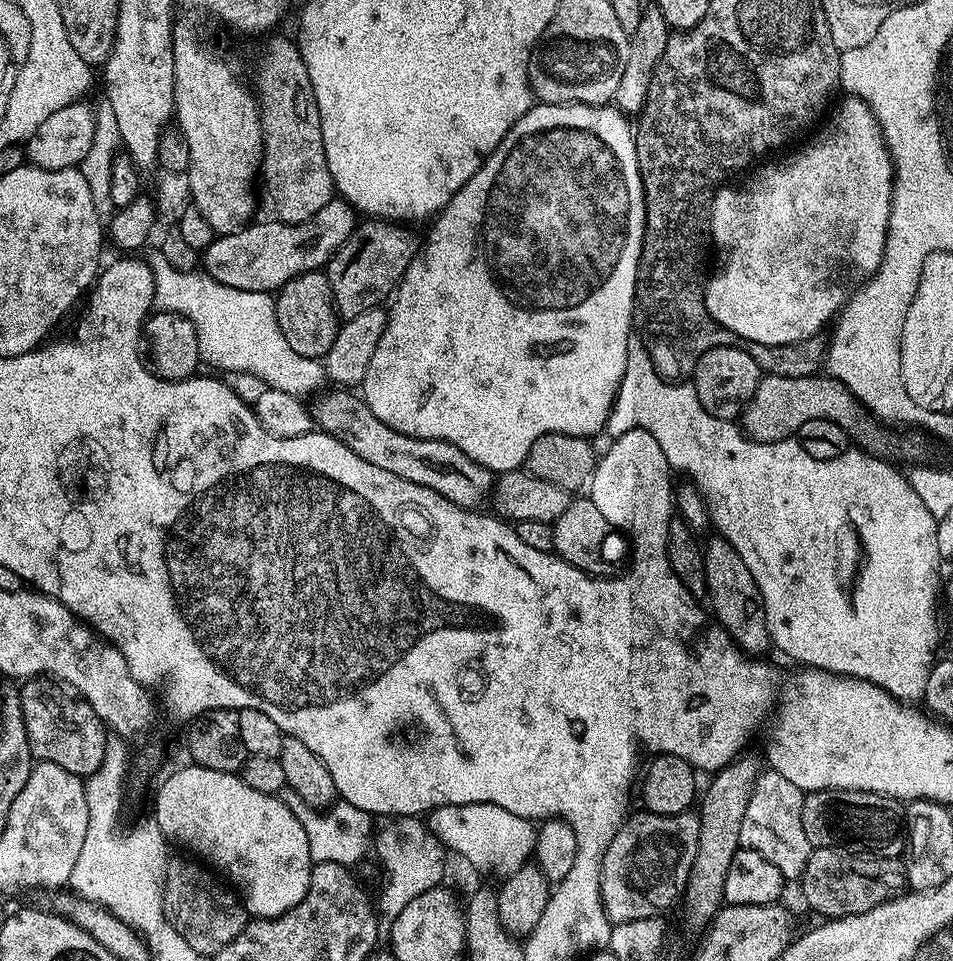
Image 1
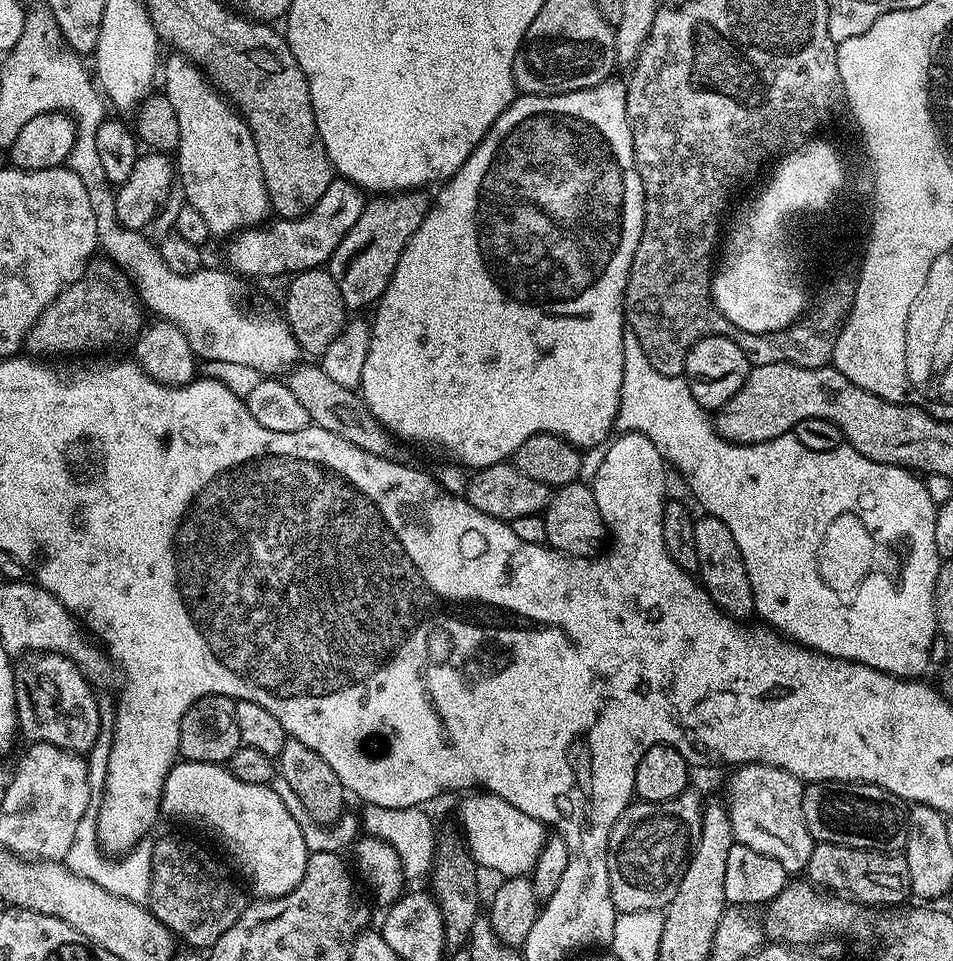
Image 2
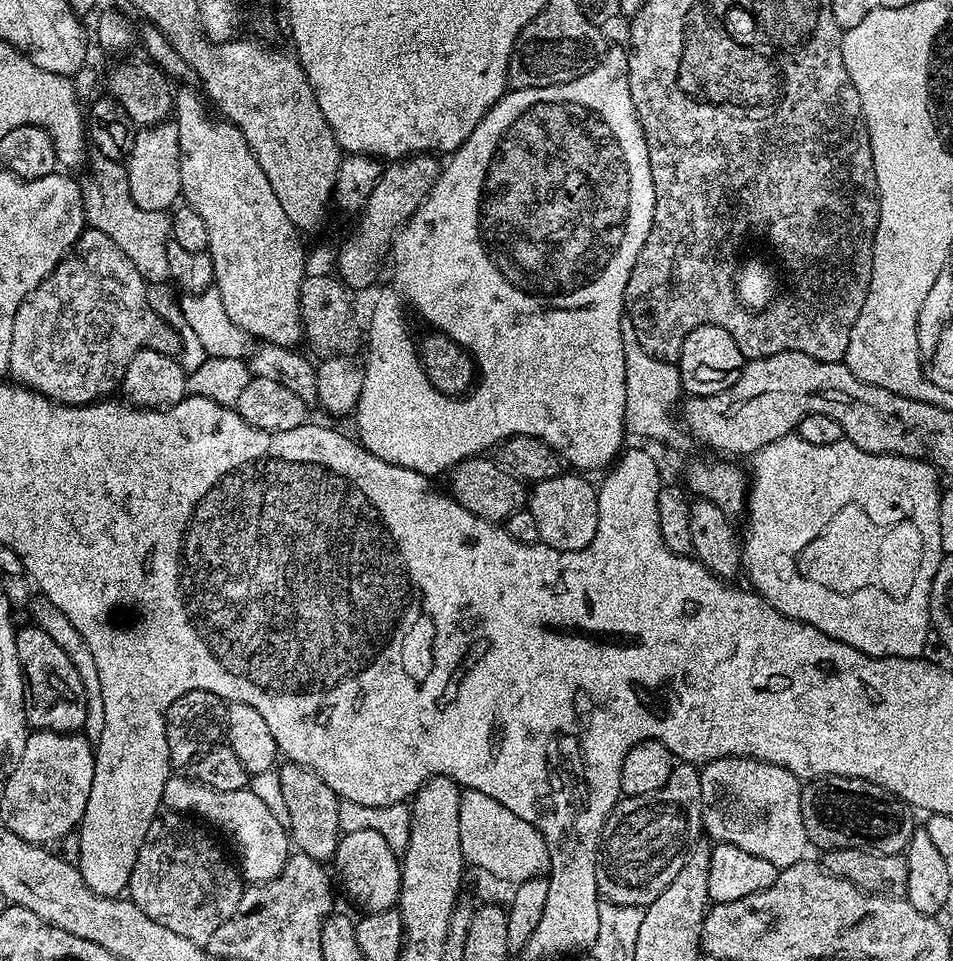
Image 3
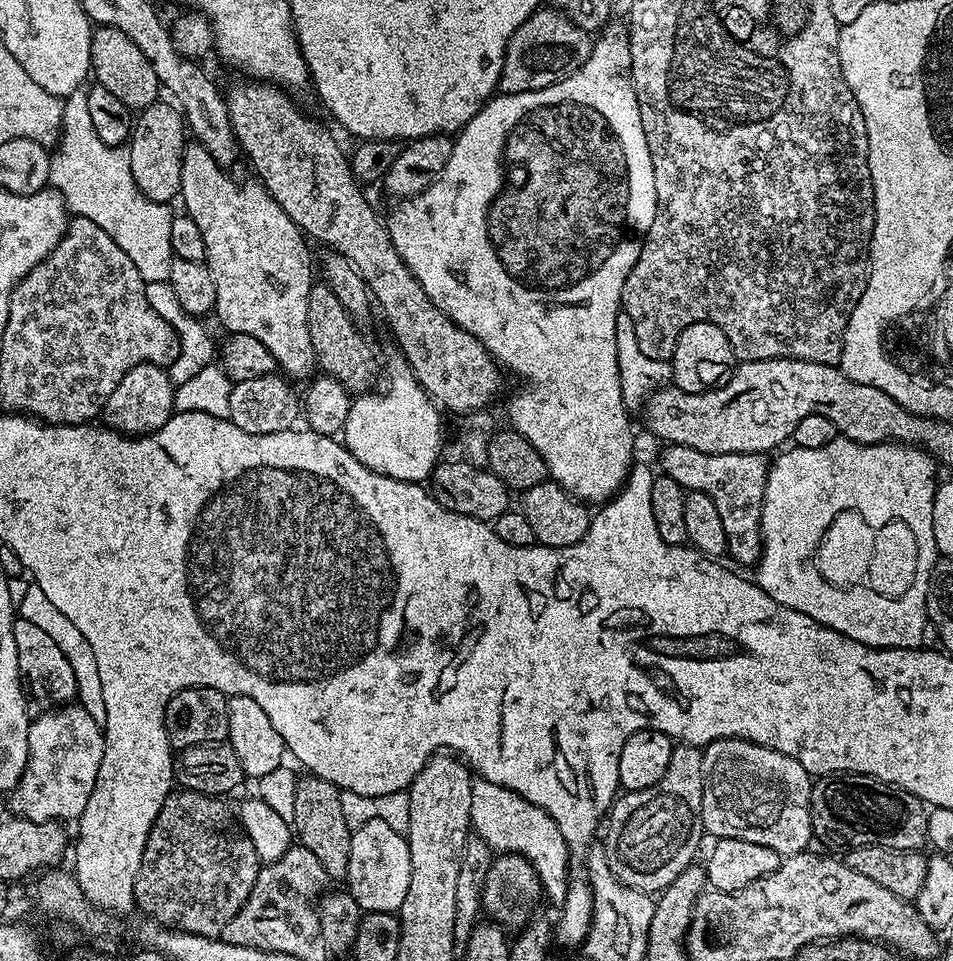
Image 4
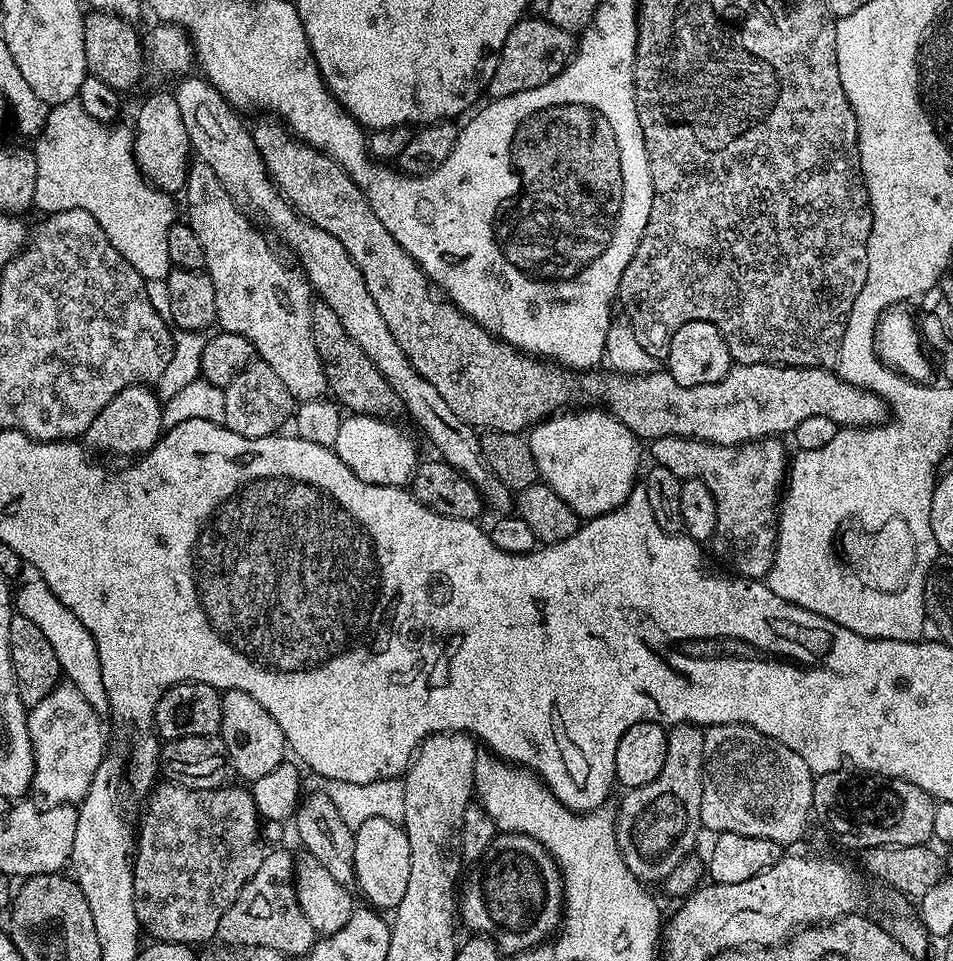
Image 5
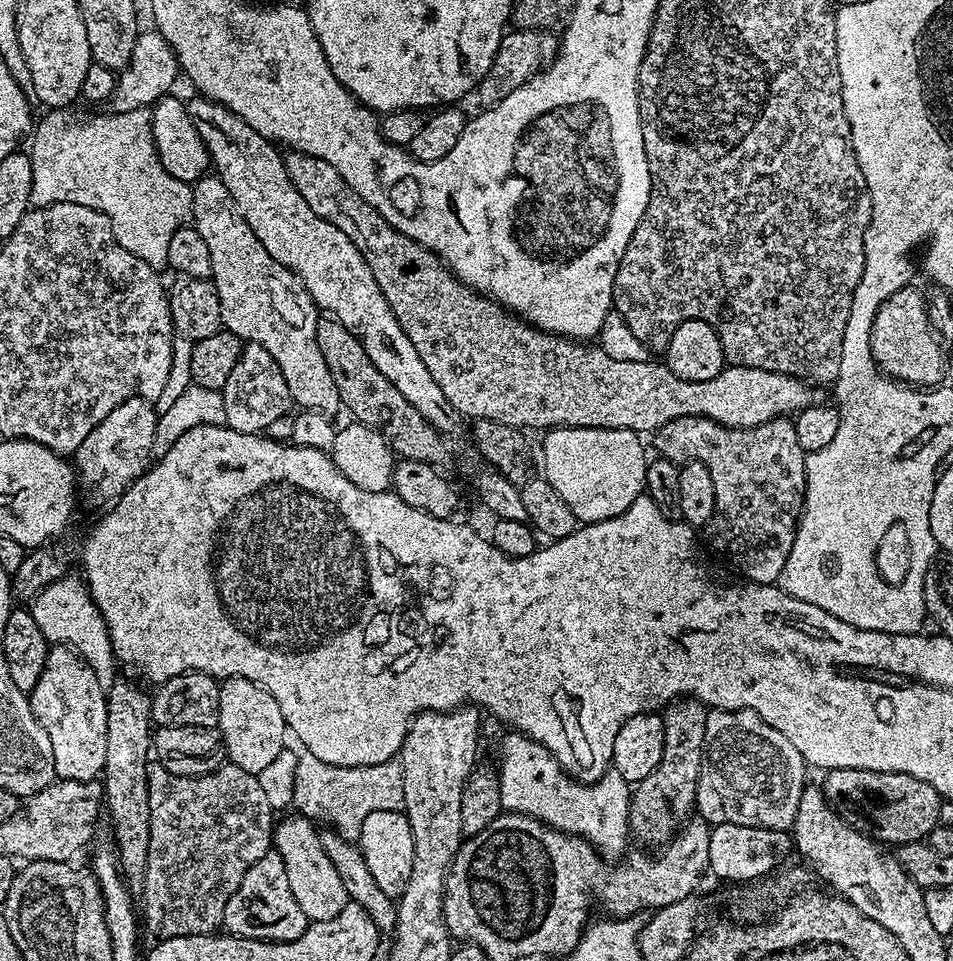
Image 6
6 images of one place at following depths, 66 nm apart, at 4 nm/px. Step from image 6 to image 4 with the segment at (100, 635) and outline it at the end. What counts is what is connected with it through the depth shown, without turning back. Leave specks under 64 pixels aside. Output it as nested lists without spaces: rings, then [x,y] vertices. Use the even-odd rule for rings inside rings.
[[[29,583],[29,588],[18,596],[18,616],[26,622],[34,622],[39,626],[55,644],[62,654],[66,654],[66,662],[70,662],[70,670],[74,670],[74,682],[76,683],[76,700],[81,708],[84,708],[94,722],[103,725],[106,722],[106,701],[102,698],[102,681],[98,678],[98,661],[94,658],[94,650],[90,650],[90,642],[86,642],[82,630],[46,598],[46,593],[35,584]]]

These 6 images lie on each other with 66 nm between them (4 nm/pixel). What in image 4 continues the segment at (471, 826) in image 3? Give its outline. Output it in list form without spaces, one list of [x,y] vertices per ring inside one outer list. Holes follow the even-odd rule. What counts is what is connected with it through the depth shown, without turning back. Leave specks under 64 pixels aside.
[[[473,779],[472,828],[495,853],[525,855],[539,875],[545,897],[562,900],[568,894],[570,853],[564,833],[541,808],[535,808],[529,800],[523,800],[517,792],[498,786],[489,780]]]

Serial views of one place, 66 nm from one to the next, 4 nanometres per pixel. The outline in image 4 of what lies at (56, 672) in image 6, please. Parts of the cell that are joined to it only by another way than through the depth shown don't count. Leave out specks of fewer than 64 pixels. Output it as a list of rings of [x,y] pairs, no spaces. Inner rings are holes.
[[[72,702],[67,706],[41,712],[28,725],[28,761],[26,770],[20,779],[20,785],[12,789],[7,797],[12,807],[11,815],[32,820],[35,824],[49,822],[79,821],[82,810],[86,810],[86,802],[90,802],[90,794],[94,790],[94,782],[98,778],[98,766],[102,766],[104,757],[104,729],[79,703]]]

